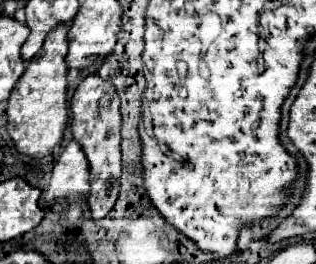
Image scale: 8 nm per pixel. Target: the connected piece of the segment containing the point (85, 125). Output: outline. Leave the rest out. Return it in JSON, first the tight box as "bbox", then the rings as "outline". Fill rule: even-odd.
{"bbox":[71,73,121,219],"outline":[[[99,73],[87,75],[81,85],[75,89],[73,99],[71,99],[71,131],[75,141],[81,143],[87,161],[89,161],[89,179],[91,179],[91,193],[89,193],[89,207],[91,207],[91,217],[101,219],[105,217],[119,195],[119,185],[121,185],[121,111],[119,111],[119,95],[115,87],[101,79]]]}

